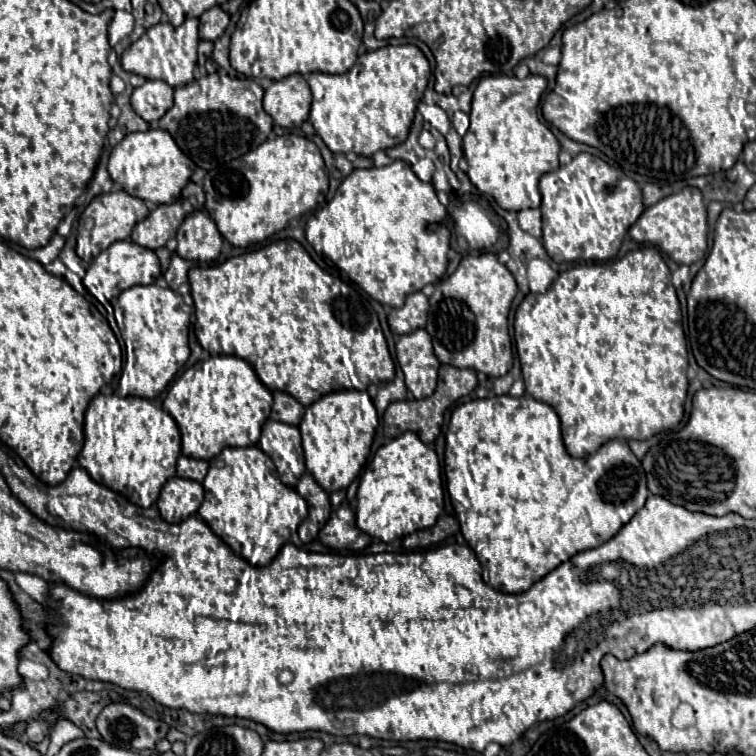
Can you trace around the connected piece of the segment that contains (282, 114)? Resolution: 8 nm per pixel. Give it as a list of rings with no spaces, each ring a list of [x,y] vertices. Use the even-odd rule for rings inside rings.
[[[289,75],[265,89],[263,109],[279,127],[299,127],[309,117],[311,89],[303,75]]]

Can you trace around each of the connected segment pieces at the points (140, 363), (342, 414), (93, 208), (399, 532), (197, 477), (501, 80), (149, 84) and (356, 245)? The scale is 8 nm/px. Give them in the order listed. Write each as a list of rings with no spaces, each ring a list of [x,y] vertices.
[[[137,285],[131,289],[125,289],[119,295],[114,304],[114,316],[121,330],[121,376],[117,393],[120,396],[156,398],[169,381],[179,373],[179,369],[187,363],[190,356],[189,349],[189,326],[191,325],[191,313],[193,308],[183,303],[183,297],[175,293],[173,289],[163,289],[157,285]]]
[[[331,391],[327,395],[321,395],[305,409],[303,421],[299,425],[303,437],[305,465],[325,491],[331,493],[349,487],[349,483],[355,479],[369,457],[377,425],[379,417],[367,391]]]
[[[125,191],[117,193],[103,193],[97,195],[87,209],[81,214],[79,219],[79,229],[77,229],[76,253],[84,261],[90,262],[103,249],[107,249],[113,241],[129,239],[133,227],[143,221],[149,215],[149,209],[143,199],[137,199]]]
[[[407,431],[395,437],[373,455],[373,459],[369,461],[369,465],[361,475],[361,493],[357,489],[357,527],[363,533],[371,537],[379,537],[385,543],[415,533],[419,529],[433,527],[443,511],[444,486],[441,476],[442,468],[439,467],[437,453],[429,445],[425,445],[417,437],[417,433]]]
[[[181,455],[177,461],[177,475],[185,477],[185,479],[193,479],[193,481],[203,481],[207,475],[209,463],[207,461],[199,461],[199,459],[191,459]]]
[[[485,75],[473,93],[470,127],[463,137],[463,151],[469,163],[467,175],[481,193],[491,195],[499,207],[509,211],[539,207],[539,179],[543,173],[559,167],[557,155],[561,145],[537,115],[545,87],[547,79],[541,75],[529,75],[525,79]]]
[[[147,79],[133,91],[131,105],[147,123],[157,121],[173,105],[173,87],[161,79]]]
[[[393,161],[385,167],[355,169],[339,185],[335,197],[315,213],[323,223],[323,237],[307,237],[319,255],[329,257],[347,277],[367,291],[375,301],[391,307],[401,307],[409,293],[419,291],[427,283],[435,283],[447,269],[447,211],[439,203],[433,185],[423,183],[405,161]]]

